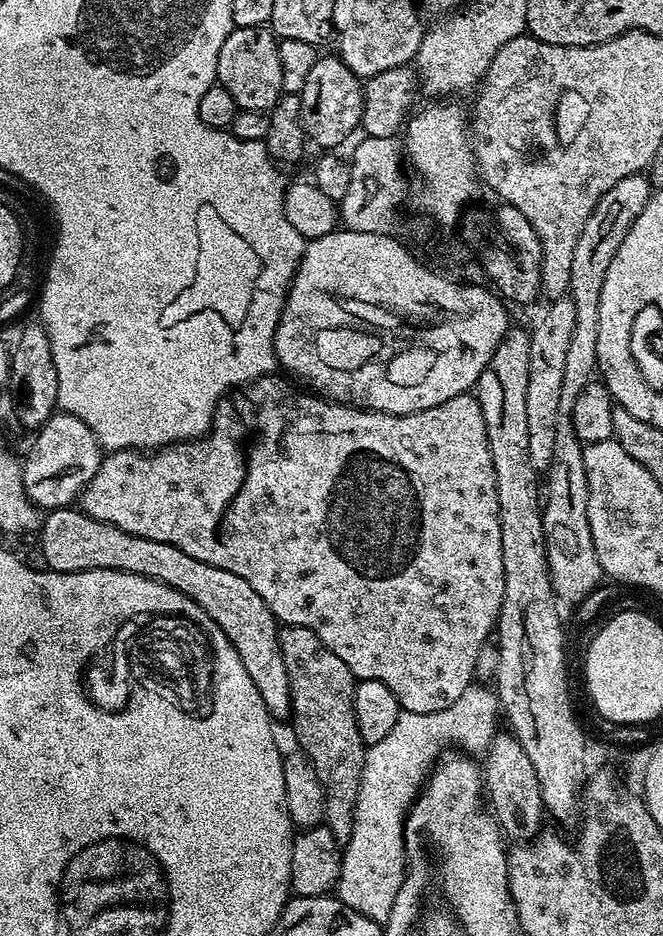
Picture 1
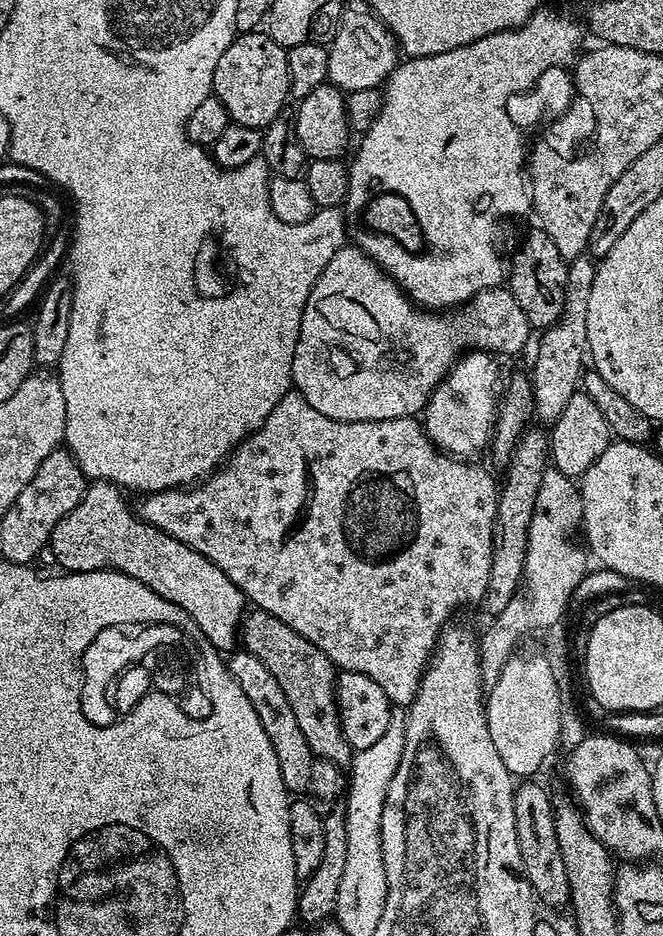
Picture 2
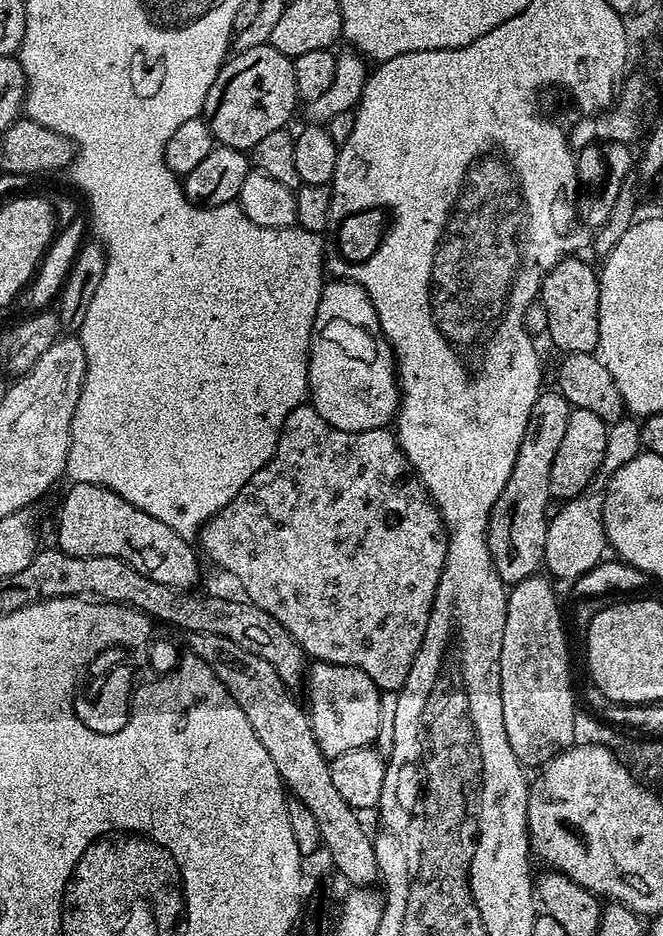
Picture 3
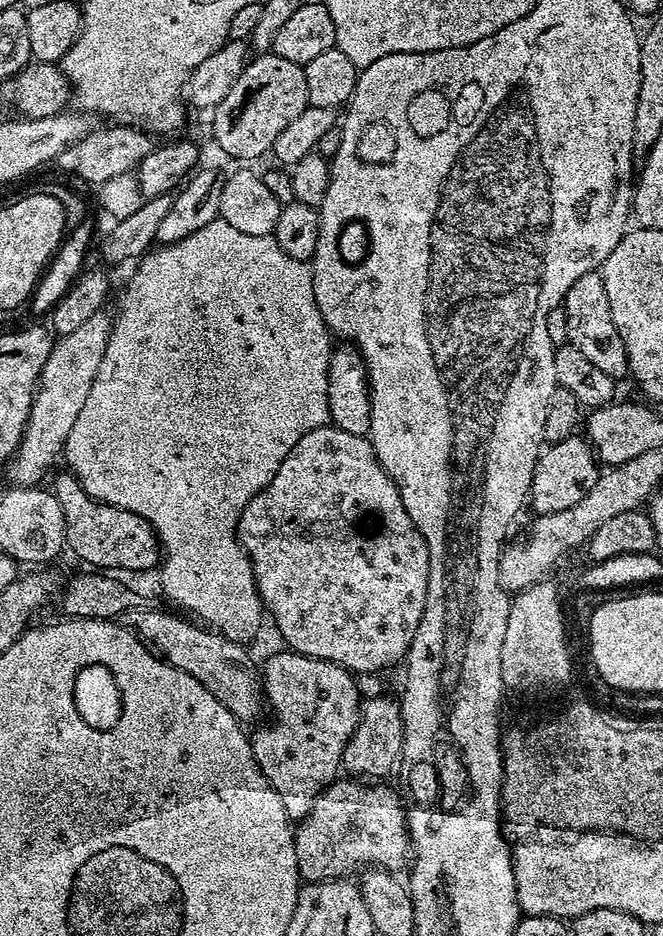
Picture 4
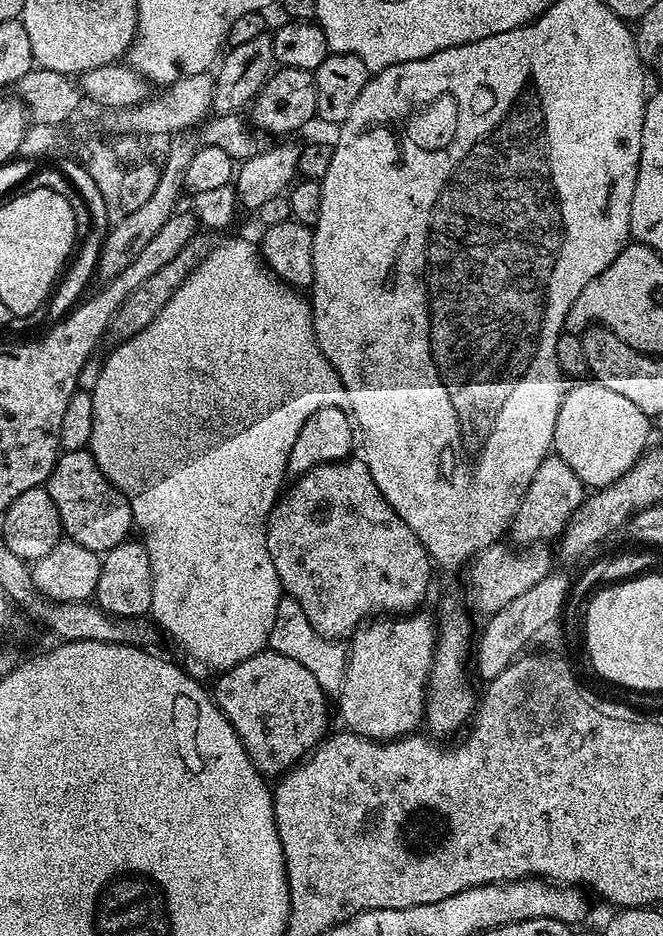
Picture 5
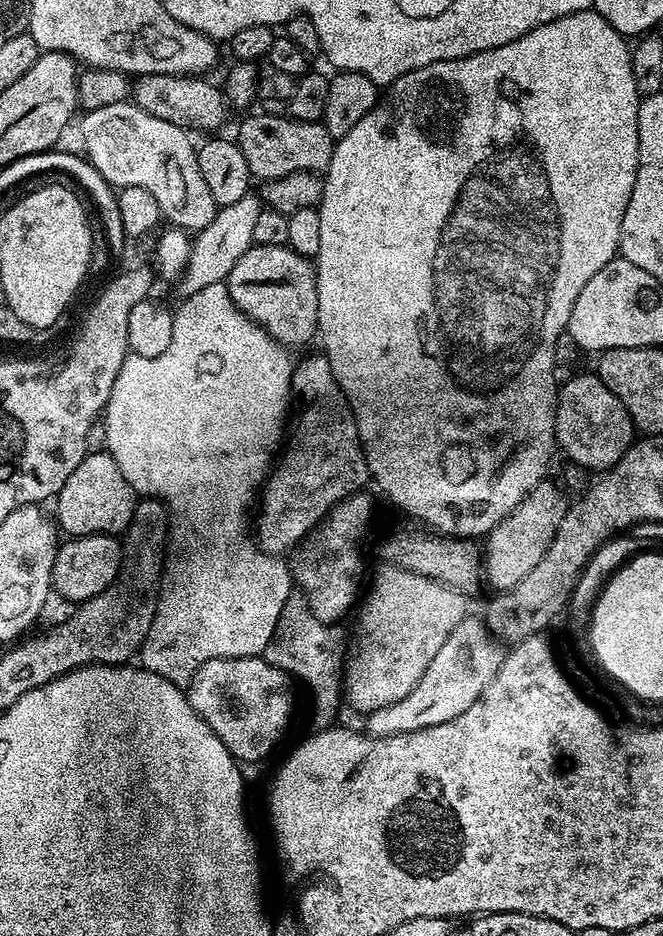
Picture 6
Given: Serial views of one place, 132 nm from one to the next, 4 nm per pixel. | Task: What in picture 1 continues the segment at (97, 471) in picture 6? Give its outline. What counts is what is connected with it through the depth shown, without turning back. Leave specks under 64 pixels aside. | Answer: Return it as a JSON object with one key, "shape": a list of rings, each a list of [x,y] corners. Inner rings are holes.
{"shape":[[[76,506],[51,509],[43,517],[38,539],[44,560],[48,563],[45,565],[53,572],[118,570],[157,580],[186,594],[186,598],[202,606],[202,610],[214,618],[234,650],[238,650],[238,658],[242,658],[242,666],[246,666],[250,682],[258,686],[258,694],[262,694],[262,702],[273,721],[287,721],[291,717],[290,680],[286,664],[282,662],[278,621],[270,606],[258,598],[254,586],[250,586],[246,578],[238,578],[238,574],[230,574],[230,570],[218,570],[218,566],[198,562],[198,558],[182,554],[178,546],[126,534],[118,530],[118,526],[90,518]]]}

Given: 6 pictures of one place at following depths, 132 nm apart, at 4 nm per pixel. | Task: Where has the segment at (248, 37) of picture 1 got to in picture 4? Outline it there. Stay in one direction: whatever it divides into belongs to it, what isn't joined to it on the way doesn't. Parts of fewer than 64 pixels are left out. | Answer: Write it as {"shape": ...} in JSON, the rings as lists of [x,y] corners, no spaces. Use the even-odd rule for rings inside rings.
{"shape":[[[256,54],[238,74],[238,82],[234,82],[226,98],[211,109],[212,136],[226,155],[240,160],[236,162],[256,162],[252,160],[271,153],[278,134],[308,107],[303,67],[275,54]]]}

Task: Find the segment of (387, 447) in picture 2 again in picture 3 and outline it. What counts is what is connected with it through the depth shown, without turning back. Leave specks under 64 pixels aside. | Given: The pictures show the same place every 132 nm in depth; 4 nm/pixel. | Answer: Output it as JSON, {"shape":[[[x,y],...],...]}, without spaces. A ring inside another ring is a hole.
{"shape":[[[311,406],[290,410],[284,429],[280,431],[272,461],[262,466],[262,470],[258,470],[258,474],[254,474],[254,478],[250,478],[250,482],[246,482],[246,486],[234,494],[229,504],[222,506],[218,514],[206,521],[198,533],[198,539],[202,552],[204,547],[203,555],[208,555],[222,571],[229,572],[244,587],[243,595],[251,603],[266,610],[266,614],[278,618],[281,626],[299,642],[304,653],[313,661],[360,668],[370,674],[372,681],[383,691],[399,692],[403,688],[426,634],[434,594],[438,590],[448,553],[448,533],[440,518],[440,511],[428,497],[424,485],[412,471],[395,435],[388,428],[347,432],[330,426],[330,422],[326,422],[326,418],[322,418],[322,414],[318,414]]]}

